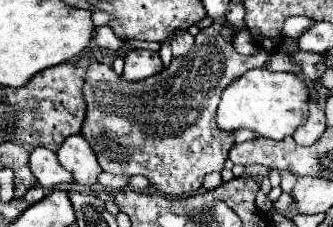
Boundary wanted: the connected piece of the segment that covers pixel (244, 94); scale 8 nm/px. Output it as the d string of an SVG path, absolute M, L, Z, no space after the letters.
M252 69L236 77L220 95L216 113L218 129L236 131L250 129L266 139L282 139L292 135L306 117L308 89L294 73L272 73L268 69Z

